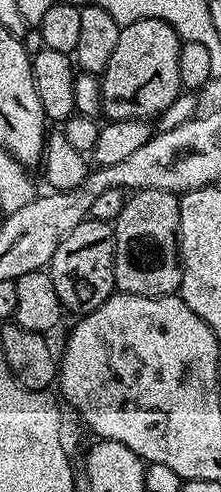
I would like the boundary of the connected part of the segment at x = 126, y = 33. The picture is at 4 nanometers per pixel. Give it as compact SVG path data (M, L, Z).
M144 18L124 23L119 32L119 40L115 44L115 52L111 52L111 60L107 60L107 68L99 76L101 79L101 114L110 122L118 122L132 118L153 120L164 113L183 90L179 80L181 44L181 37L175 32L175 28L158 18Z

